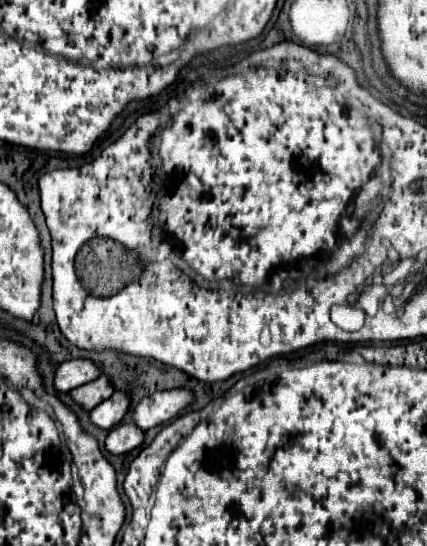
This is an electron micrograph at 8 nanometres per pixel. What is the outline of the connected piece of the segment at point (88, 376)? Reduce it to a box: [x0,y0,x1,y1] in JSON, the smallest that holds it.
[55,358,101,392]

